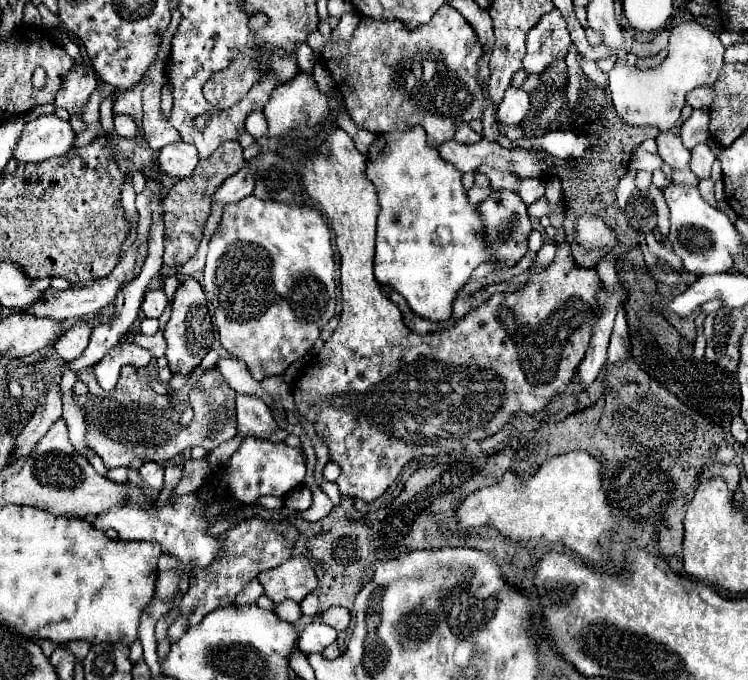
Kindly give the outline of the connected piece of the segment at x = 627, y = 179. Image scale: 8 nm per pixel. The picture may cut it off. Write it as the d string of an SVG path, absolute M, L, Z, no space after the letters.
M628 170L622 178L620 178L620 184L618 184L618 204L620 204L620 208L624 210L626 208L626 202L628 202L628 198L630 198L630 194L636 189L634 186L634 170Z

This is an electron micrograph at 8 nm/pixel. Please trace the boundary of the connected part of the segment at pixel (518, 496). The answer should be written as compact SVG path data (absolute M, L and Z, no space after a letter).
M588 452L550 456L528 480L506 472L498 484L468 494L456 508L456 522L464 530L492 526L506 540L524 540L526 548L558 542L590 562L602 562L598 546L602 532L618 528L602 488L602 462Z

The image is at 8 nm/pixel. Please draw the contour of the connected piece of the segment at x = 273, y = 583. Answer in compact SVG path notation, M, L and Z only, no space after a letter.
M292 556L280 566L264 570L258 574L258 580L274 604L284 602L286 598L300 604L318 584L314 568L306 556Z

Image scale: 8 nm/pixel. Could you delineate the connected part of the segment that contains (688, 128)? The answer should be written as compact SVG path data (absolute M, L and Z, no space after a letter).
M694 110L692 116L682 122L682 126L680 126L680 138L682 138L682 142L684 142L684 146L688 150L692 150L696 144L706 142L710 138L708 124L710 124L708 110Z

